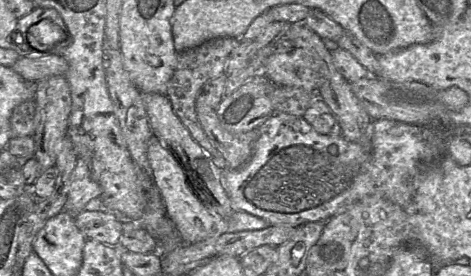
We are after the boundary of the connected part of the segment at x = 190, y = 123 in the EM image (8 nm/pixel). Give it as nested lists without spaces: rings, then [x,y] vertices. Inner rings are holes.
[[[220,37],[208,40],[201,45],[177,54],[175,71],[168,83],[167,96],[172,104],[175,114],[190,132],[192,138],[220,167],[224,168],[219,151],[211,143],[199,121],[196,111],[196,100],[200,89],[210,79],[225,73],[225,65],[230,54],[239,46],[240,40],[231,37]]]

